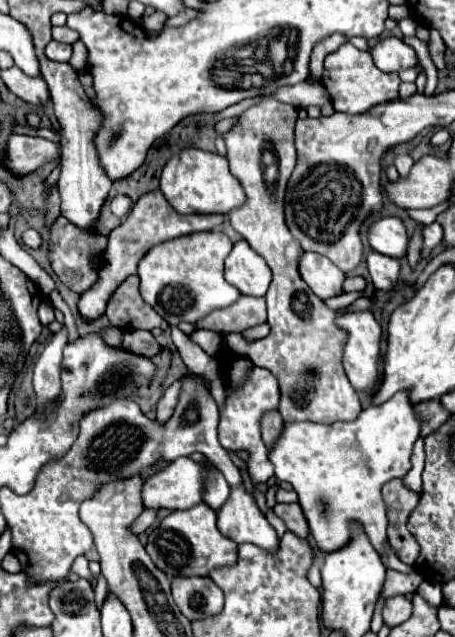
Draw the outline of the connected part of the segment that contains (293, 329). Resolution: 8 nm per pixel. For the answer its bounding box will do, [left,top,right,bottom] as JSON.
[224,98,362,424]

